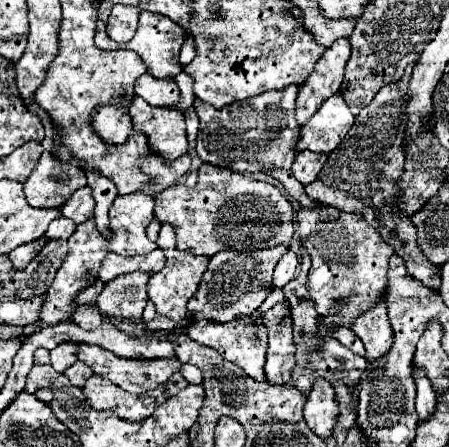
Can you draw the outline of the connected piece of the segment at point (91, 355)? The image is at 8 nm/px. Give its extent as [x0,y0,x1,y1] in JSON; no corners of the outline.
[78,344,180,396]

